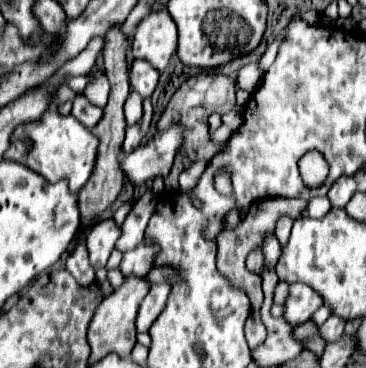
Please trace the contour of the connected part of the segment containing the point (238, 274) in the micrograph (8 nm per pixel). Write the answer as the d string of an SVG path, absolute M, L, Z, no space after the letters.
M267 198L267 200L261 200L257 204L253 204L247 214L247 218L243 220L241 226L237 226L235 230L223 230L219 236L217 236L217 270L221 276L225 276L233 288L239 288L243 290L250 299L251 302L251 316L247 318L247 324L245 324L245 338L247 338L247 344L249 348L255 348L259 344L263 344L265 340L265 326L261 322L260 309L263 304L264 294L262 290L262 278L261 276L255 276L251 274L247 268L245 268L245 258L247 254L255 248L255 246L261 246L263 242L263 236L271 230L275 230L275 222L279 216L283 214L289 214L291 218L299 218L305 210L307 202L305 200L299 200L299 198Z

